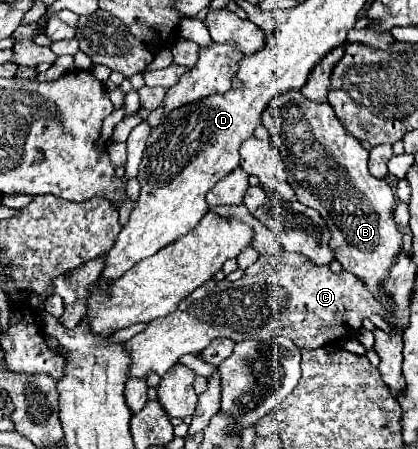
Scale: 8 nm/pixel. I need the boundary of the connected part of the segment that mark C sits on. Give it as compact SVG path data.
M285 252L285 256L279 256L279 258L277 258L277 256L259 256L257 262L251 264L251 266L245 270L243 278L239 278L237 282L227 282L227 280L217 282L217 280L211 278L209 282L205 282L203 286L199 286L189 298L185 298L185 302L181 302L173 314L167 314L165 318L157 318L157 322L149 322L147 328L145 328L143 332L135 334L131 340L127 340L127 342L123 344L123 348L125 348L127 354L131 356L129 378L131 378L131 376L133 376L133 378L147 378L147 374L151 374L151 372L163 376L175 362L179 362L179 358L181 358L183 354L199 354L203 348L207 348L207 346L209 346L215 338L219 338L219 336L231 338L231 340L235 340L235 342L243 342L243 340L267 340L267 338L275 338L275 336L287 336L287 338L291 338L299 348L319 348L319 346L327 346L327 344L331 344L331 342L337 342L337 340L341 340L341 338L351 338L351 336L357 332L357 328L361 328L361 320L367 318L367 316L371 316L371 314L381 314L381 316L385 318L383 306L365 290L365 286L363 286L363 282L361 282L359 278L353 278L351 272L345 272L345 270L343 270L341 274L333 274L329 266L313 264L313 262L311 262L309 258L305 258L303 254Z

